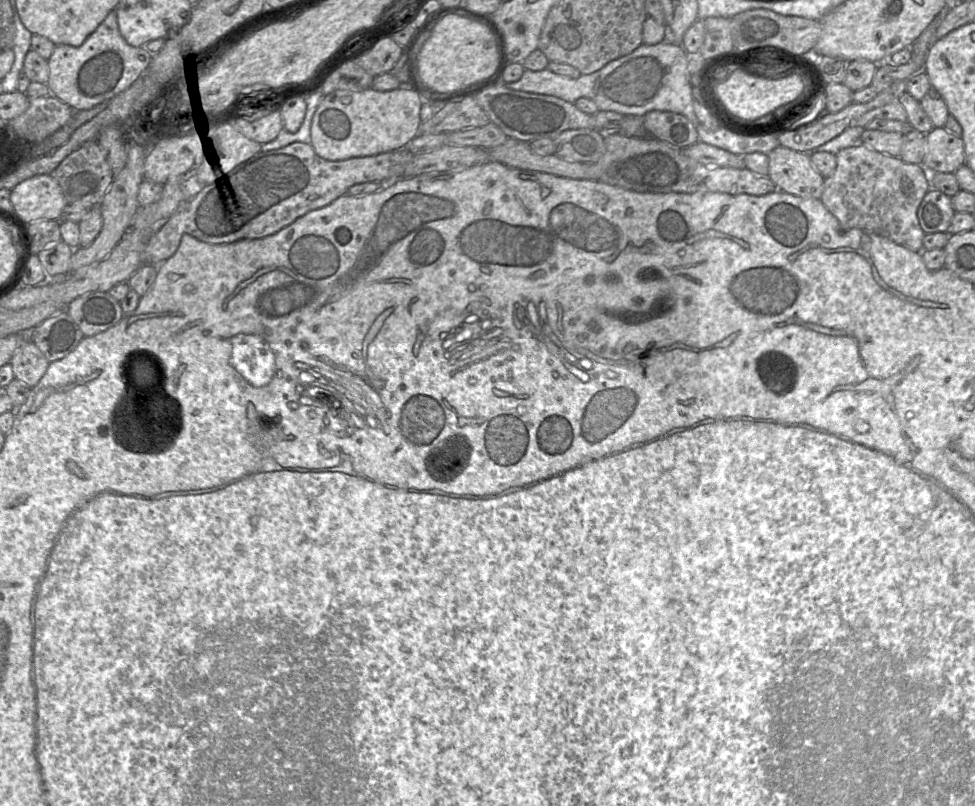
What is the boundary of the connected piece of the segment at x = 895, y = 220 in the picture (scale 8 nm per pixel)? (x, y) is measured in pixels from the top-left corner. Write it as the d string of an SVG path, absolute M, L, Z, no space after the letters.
M865 144L843 148L836 154L837 165L834 172L824 178L820 200L838 219L843 228L859 228L883 237L914 252L922 252L923 237L917 217L917 209L931 188L930 173L919 164L904 162L899 156L878 152Z

